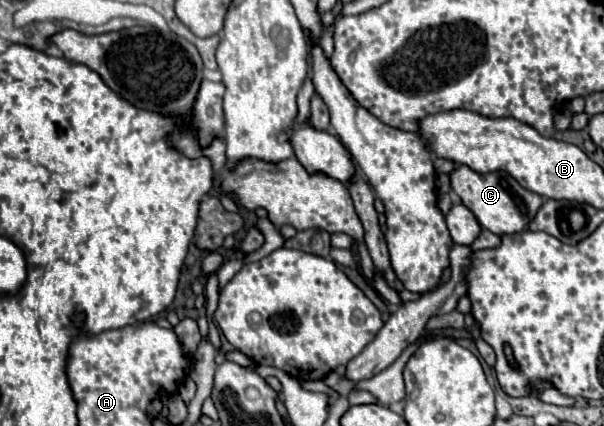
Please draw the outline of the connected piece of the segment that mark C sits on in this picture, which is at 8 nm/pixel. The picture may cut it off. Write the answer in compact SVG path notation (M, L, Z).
M458 166L450 172L450 186L462 200L466 208L474 212L480 226L494 234L516 234L522 232L542 206L542 198L526 188L522 188L508 172L496 170L488 174L478 174L468 166Z

